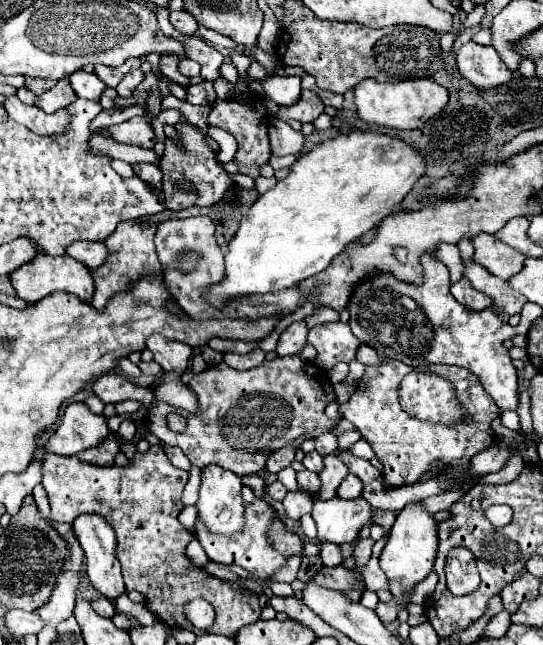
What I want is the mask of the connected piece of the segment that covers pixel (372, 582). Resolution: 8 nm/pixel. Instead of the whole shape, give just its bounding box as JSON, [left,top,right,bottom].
[363,558,389,592]

